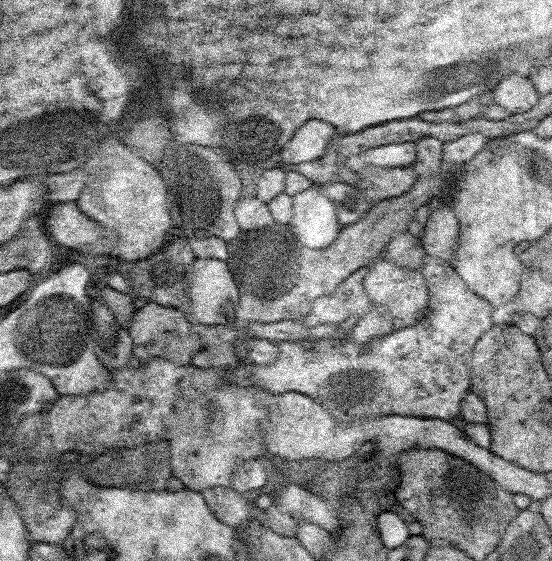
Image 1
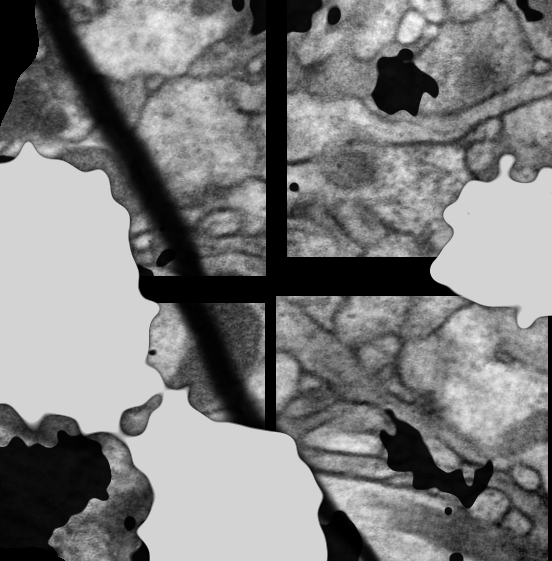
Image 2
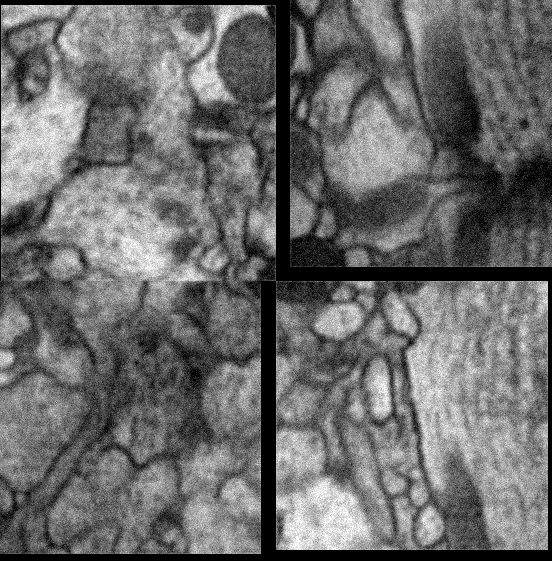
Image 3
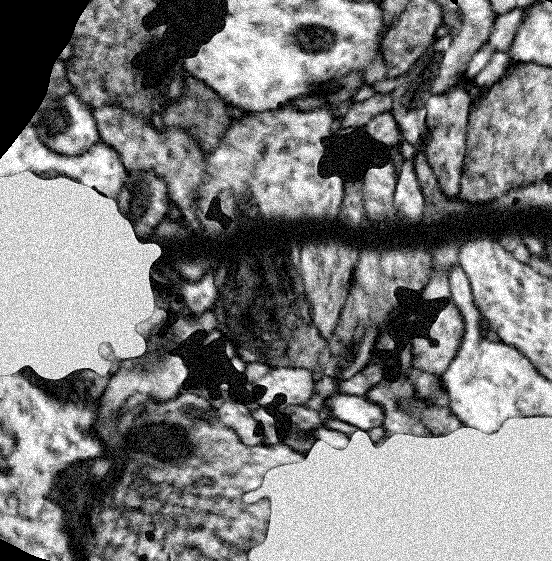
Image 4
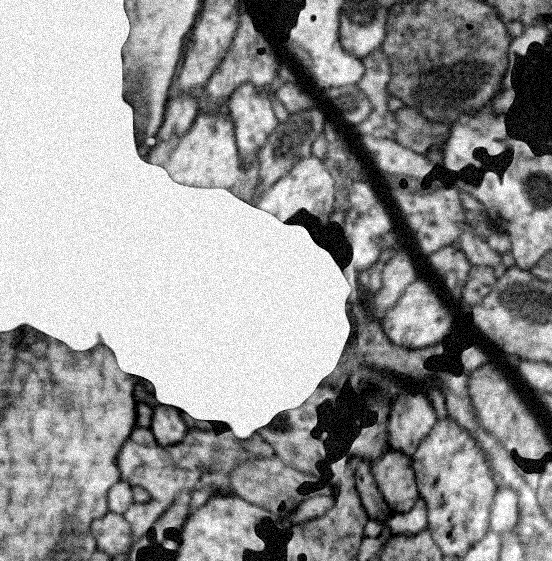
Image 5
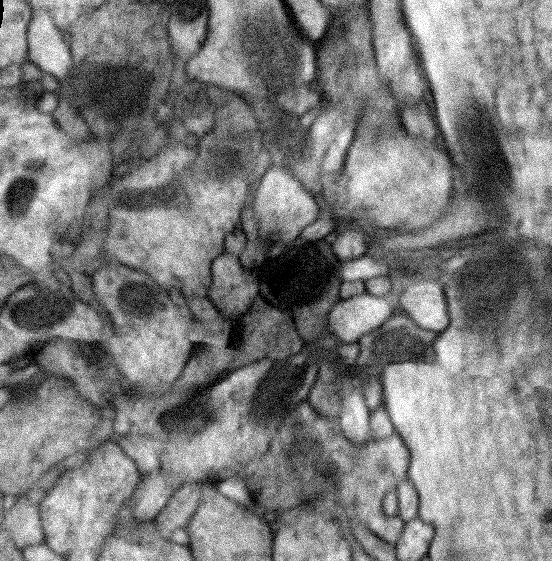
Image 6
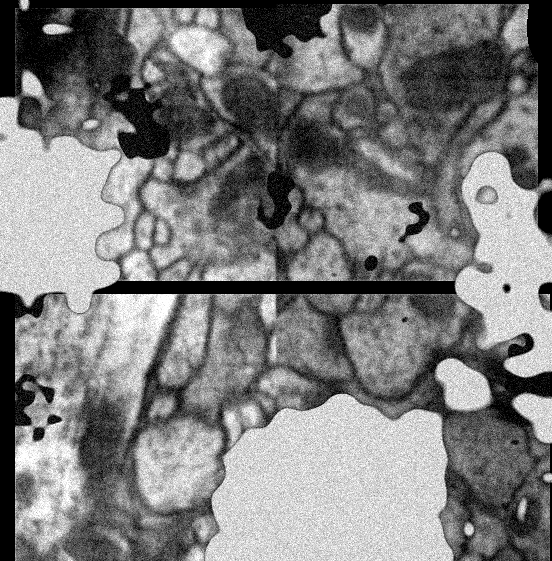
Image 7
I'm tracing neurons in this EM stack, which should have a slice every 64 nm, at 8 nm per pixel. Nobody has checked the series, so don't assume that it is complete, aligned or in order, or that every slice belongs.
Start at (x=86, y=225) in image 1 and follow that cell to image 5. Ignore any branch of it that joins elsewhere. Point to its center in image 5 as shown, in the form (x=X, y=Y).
(x=255, y=120)

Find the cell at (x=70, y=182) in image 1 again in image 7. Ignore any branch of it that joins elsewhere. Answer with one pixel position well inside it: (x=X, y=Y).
(x=165, y=406)

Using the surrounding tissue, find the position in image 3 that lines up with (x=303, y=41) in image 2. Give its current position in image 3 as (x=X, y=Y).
(x=26, y=274)

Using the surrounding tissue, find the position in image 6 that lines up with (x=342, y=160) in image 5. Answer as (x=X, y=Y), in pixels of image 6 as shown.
(x=245, y=178)

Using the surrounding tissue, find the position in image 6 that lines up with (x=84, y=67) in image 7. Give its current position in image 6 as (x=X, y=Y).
(x=512, y=320)

